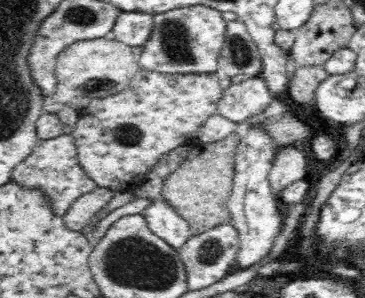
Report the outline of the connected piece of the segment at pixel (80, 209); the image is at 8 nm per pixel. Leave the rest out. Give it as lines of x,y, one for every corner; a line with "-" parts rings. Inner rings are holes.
98,187
91,190
91,193
79,197
73,207
69,209
69,213
65,214
65,225
70,231
82,232
85,225
89,223
89,219
97,214
105,205
109,204
116,190

